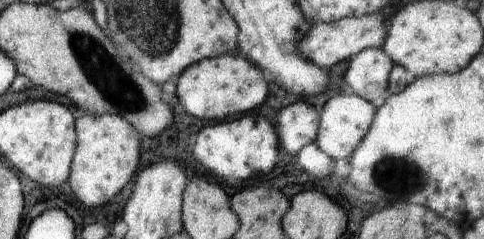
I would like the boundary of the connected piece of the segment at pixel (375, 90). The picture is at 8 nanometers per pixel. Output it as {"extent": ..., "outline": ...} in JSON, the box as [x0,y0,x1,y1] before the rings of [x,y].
{"extent":[344,47,394,102],"outline":[[[370,47],[350,58],[344,80],[355,95],[371,102],[386,92],[394,65],[381,48]]]}

